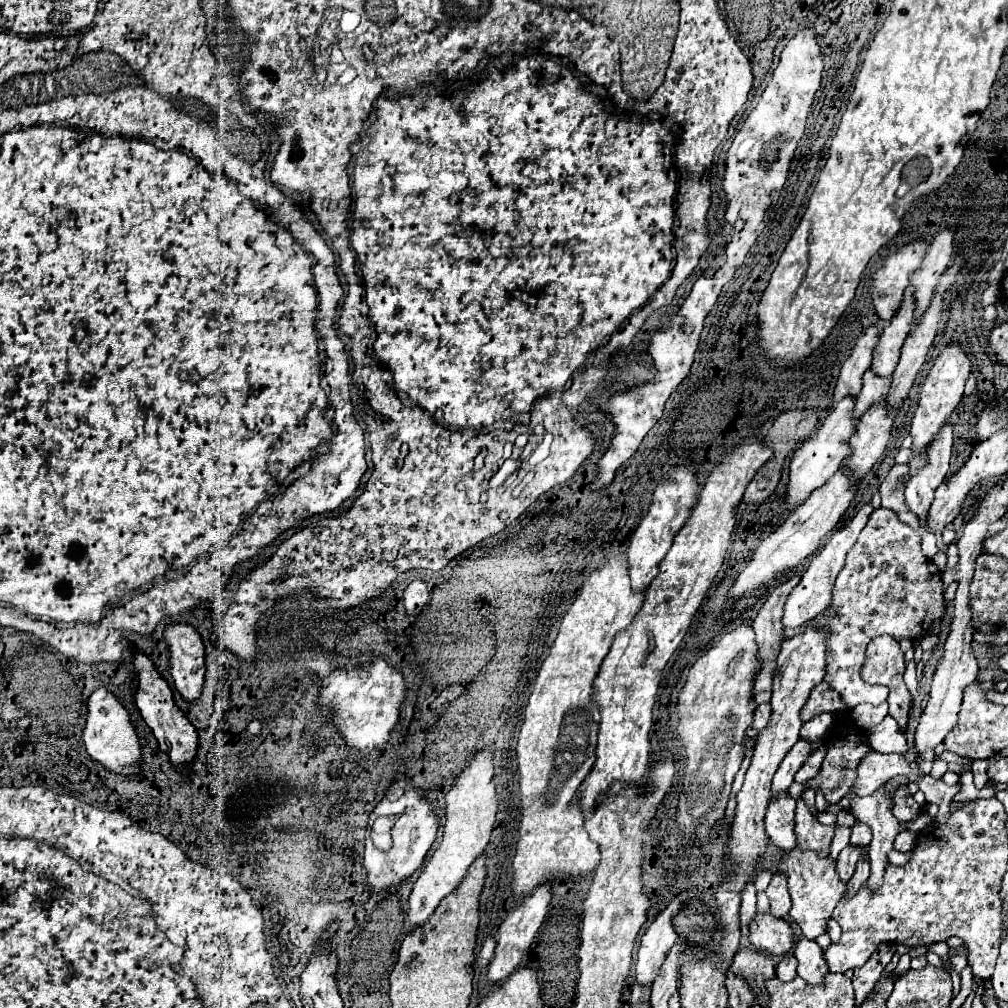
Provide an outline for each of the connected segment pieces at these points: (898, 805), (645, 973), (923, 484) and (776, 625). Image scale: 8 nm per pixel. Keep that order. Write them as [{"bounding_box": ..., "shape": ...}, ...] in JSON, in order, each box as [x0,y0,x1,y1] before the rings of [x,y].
[{"bounding_box":[892,783,920,821],"shape":[[[906,783],[898,785],[892,793],[892,813],[900,821],[910,821],[920,813],[920,805],[910,795],[906,795]]]},{"bounding_box":[636,899,682,985],"shape":[[[680,899],[670,901],[670,905],[642,933],[636,959],[636,981],[640,985],[650,985],[658,977],[658,971],[666,961],[666,953],[678,941],[678,933],[672,927],[672,915],[680,907],[682,907]]]},{"bounding_box":[906,423,952,521],"shape":[[[950,423],[936,435],[928,447],[928,463],[924,469],[916,471],[906,485],[906,507],[922,521],[926,521],[926,511],[934,501],[934,491],[940,487],[948,473],[950,451],[952,451],[952,427]]]},{"bounding_box":[752,575,800,703],"shape":[[[794,575],[780,587],[776,587],[768,601],[762,605],[754,619],[754,631],[756,631],[756,643],[758,643],[758,671],[754,675],[752,691],[754,691],[754,703],[770,703],[772,695],[772,677],[776,671],[776,659],[780,651],[780,641],[782,641],[782,613],[784,613],[784,603],[786,597],[792,593],[792,589],[798,585],[800,575]]]}]

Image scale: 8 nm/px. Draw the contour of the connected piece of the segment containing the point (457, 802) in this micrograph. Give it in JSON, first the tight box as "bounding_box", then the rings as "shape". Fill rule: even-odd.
{"bounding_box":[408,747,498,929],"shape":[[[490,747],[486,751],[480,751],[470,761],[470,765],[460,773],[456,785],[448,791],[442,841],[428,859],[428,863],[424,865],[408,899],[408,921],[412,929],[424,925],[430,919],[430,915],[434,915],[438,903],[460,885],[468,867],[484,853],[490,839],[490,831],[494,827],[496,807],[498,807],[492,777],[494,777],[494,767],[492,767],[492,747]]]}

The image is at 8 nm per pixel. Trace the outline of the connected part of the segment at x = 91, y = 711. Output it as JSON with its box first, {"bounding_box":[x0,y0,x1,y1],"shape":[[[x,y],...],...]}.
{"bounding_box":[82,687,140,773],"shape":[[[98,687],[88,697],[88,713],[86,713],[86,725],[82,729],[82,741],[86,745],[86,751],[92,759],[100,761],[104,767],[108,767],[114,773],[138,773],[140,765],[140,743],[134,733],[134,727],[130,725],[130,717],[126,709],[118,703],[118,699],[104,687]]]}

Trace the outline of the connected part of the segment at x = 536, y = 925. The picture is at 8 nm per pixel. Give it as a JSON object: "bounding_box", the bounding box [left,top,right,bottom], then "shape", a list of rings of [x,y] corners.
{"bounding_box":[488,885,550,983],"shape":[[[540,885],[532,895],[528,895],[526,899],[522,899],[522,903],[508,913],[508,917],[502,921],[500,929],[498,929],[498,941],[496,941],[496,949],[494,949],[494,959],[488,965],[488,981],[490,983],[500,983],[504,979],[508,979],[524,961],[534,935],[538,933],[546,913],[548,913],[548,903],[550,903],[550,887],[548,885]]]}

